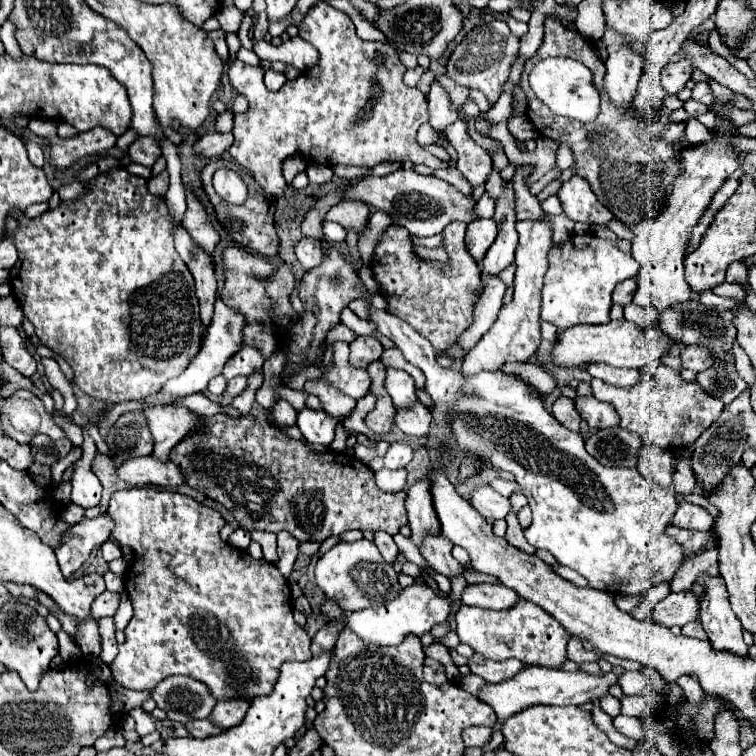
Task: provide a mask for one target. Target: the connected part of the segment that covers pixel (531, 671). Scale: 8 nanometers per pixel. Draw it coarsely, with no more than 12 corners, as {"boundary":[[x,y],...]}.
{"boundary":[[542,666],[484,684],[500,724],[538,704],[580,706],[616,676]]}

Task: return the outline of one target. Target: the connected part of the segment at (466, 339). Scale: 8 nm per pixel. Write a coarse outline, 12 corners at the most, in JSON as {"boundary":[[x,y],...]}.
{"boundary":[[484,278],[474,322],[456,342],[468,354],[502,308],[506,284]]}

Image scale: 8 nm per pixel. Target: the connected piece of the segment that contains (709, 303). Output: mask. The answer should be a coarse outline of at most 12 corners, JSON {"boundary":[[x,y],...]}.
{"boundary":[[702,292],[706,308],[724,312],[734,310],[738,304],[732,298],[716,296],[714,292]]}

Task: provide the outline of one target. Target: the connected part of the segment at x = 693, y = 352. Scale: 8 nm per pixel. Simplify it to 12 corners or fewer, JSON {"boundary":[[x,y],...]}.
{"boundary":[[704,346],[682,348],[682,368],[704,372],[716,360]]}

